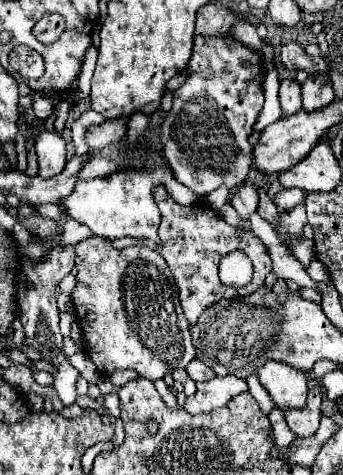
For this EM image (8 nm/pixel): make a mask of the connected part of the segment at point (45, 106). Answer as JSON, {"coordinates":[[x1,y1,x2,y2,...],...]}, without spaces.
{"coordinates":[[31,93,33,95,33,111,35,111,35,117,39,121,47,121,53,113,53,103,49,97,41,95,41,93]]}

